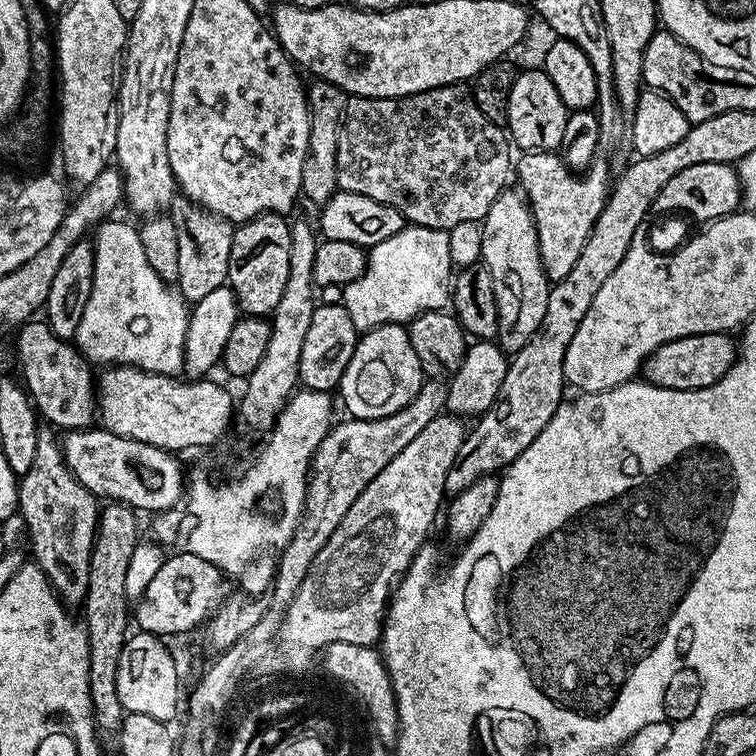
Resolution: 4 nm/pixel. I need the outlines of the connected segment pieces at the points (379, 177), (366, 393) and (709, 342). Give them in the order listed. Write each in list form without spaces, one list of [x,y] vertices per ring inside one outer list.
[[[467,83],[447,84],[396,98],[348,96],[338,134],[336,186],[339,191],[366,194],[366,198],[374,198],[374,202],[394,206],[409,225],[453,230],[471,220],[483,221],[498,194],[509,187],[508,176],[510,180],[514,172],[511,151],[505,129],[490,122],[490,118],[478,110]]]
[[[380,322],[377,328],[372,328],[368,333],[361,335],[356,341],[356,349],[350,358],[350,366],[346,366],[346,374],[342,374],[338,385],[338,393],[348,407],[347,415],[353,420],[373,420],[386,418],[402,406],[406,406],[418,394],[418,390],[426,379],[422,366],[418,362],[418,354],[414,354],[414,346],[408,337],[407,327],[403,324]]]
[[[707,332],[694,334],[686,338],[678,338],[674,342],[666,342],[644,359],[642,376],[654,388],[670,390],[702,390],[706,386],[714,386],[728,373],[730,366],[736,361],[738,344],[726,332]]]

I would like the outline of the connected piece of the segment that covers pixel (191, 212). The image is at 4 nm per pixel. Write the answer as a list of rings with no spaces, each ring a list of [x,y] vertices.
[[[180,194],[173,199],[170,217],[178,232],[178,291],[185,301],[206,298],[213,290],[225,287],[230,262],[230,246],[234,225],[218,214],[208,212],[200,204]]]

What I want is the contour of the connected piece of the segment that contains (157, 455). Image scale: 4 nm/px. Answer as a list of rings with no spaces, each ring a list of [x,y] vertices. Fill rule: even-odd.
[[[102,426],[78,428],[65,436],[62,447],[68,468],[98,498],[128,504],[141,513],[164,512],[181,503],[186,492],[186,472],[180,469],[176,461],[179,459],[165,448],[107,432]]]

